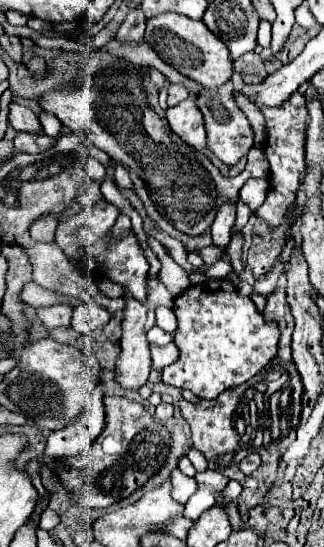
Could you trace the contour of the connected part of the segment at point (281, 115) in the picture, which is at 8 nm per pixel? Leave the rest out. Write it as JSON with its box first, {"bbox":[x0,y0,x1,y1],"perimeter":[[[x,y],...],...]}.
{"bbox":[256,94,308,230],"perimeter":[[[294,94],[294,98],[290,98],[290,102],[286,102],[286,106],[262,110],[262,114],[266,116],[264,152],[270,162],[270,176],[268,176],[270,192],[266,196],[266,202],[256,210],[256,214],[270,226],[270,230],[274,230],[276,226],[282,224],[284,214],[286,214],[286,206],[290,206],[290,202],[294,202],[296,190],[306,174],[306,164],[304,164],[306,118],[308,118],[306,98],[302,94]]]}

